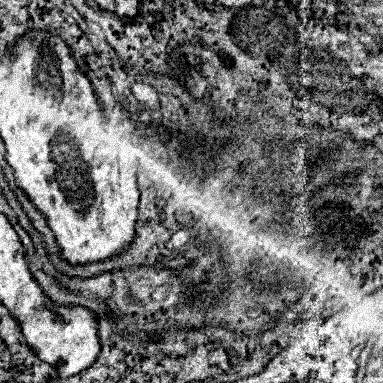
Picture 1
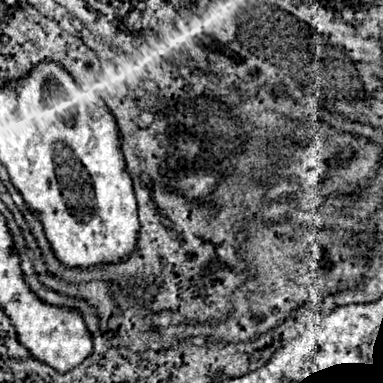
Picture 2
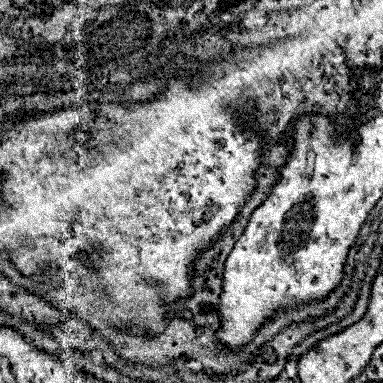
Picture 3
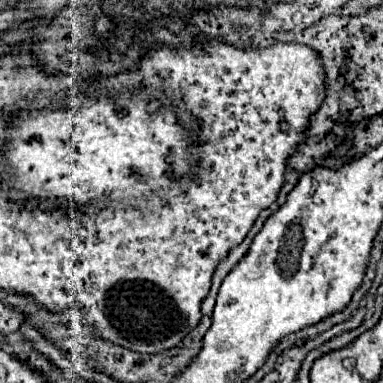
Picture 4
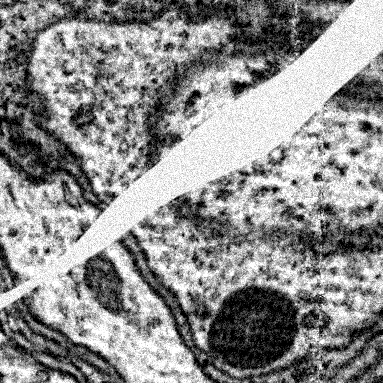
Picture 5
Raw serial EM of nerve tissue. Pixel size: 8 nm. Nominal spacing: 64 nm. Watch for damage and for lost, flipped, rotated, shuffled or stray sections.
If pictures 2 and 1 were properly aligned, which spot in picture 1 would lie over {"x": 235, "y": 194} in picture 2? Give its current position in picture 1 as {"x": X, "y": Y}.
{"x": 221, "y": 196}

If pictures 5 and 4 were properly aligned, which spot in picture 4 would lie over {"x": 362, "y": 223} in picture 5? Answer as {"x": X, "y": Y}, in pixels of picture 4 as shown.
{"x": 29, "y": 210}

